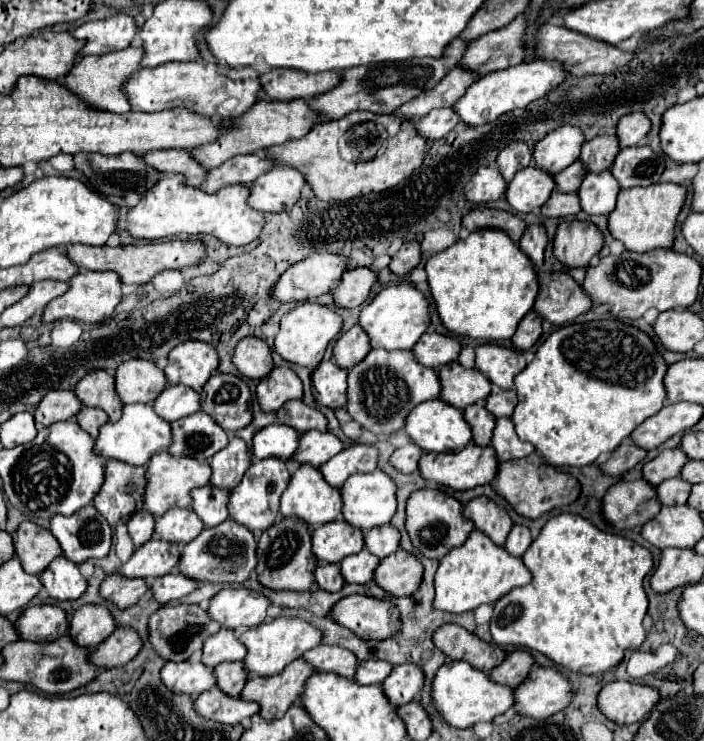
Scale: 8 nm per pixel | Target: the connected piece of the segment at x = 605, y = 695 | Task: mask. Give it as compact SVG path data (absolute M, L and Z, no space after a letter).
M628 681L608 683L598 693L600 713L616 725L630 725L644 721L644 717L658 703L658 691L654 687L636 685Z

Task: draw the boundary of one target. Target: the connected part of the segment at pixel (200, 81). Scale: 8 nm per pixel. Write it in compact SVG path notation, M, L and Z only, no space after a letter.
M204 59L190 63L164 63L160 67L144 67L124 85L124 93L136 111L164 111L174 107L188 107L208 117L240 117L256 101L262 85L258 71L252 67L230 69L222 63L208 63Z

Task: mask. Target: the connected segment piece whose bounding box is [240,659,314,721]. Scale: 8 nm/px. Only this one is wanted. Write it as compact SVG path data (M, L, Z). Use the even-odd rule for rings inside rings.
M296 659L274 677L250 677L240 699L256 701L260 705L260 715L266 721L274 721L298 701L302 685L312 673L314 669L304 659Z

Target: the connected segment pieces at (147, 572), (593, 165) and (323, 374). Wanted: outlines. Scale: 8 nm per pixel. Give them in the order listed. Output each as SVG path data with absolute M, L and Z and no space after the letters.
M150 539L138 547L132 557L120 567L120 573L128 579L156 579L168 575L180 557L180 545L162 539Z
M614 135L610 137L594 137L592 141L586 141L582 145L580 161L586 165L588 173L598 173L610 169L612 161L618 155L618 139Z
M322 361L312 373L312 395L318 405L340 409L346 405L346 375L348 371L334 361Z

